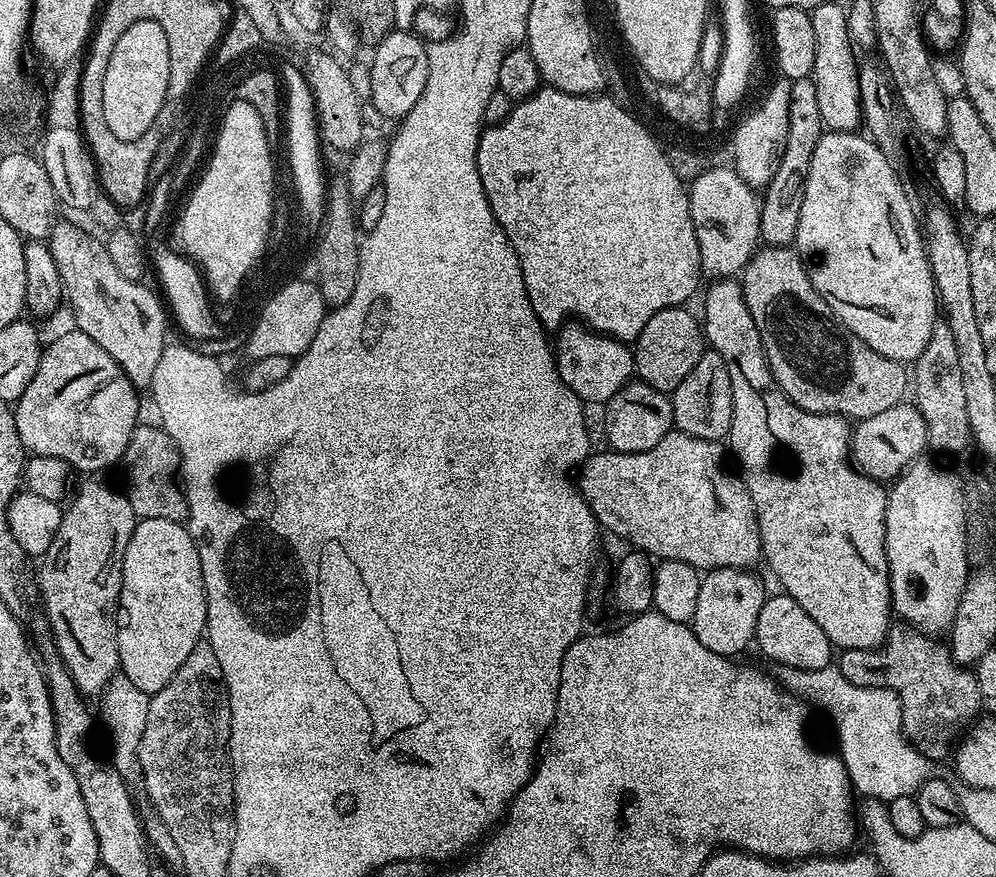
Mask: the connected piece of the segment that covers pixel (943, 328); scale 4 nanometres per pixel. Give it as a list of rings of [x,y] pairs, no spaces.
[[[944,320],[937,321],[925,350],[914,361],[912,368],[912,395],[916,408],[926,422],[928,445],[932,450],[960,454],[966,440],[966,407],[962,370],[959,369],[958,348],[954,334]]]

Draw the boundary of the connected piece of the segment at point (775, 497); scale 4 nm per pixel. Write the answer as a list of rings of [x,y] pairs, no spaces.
[[[716,278],[711,281],[712,285],[708,289],[705,287],[704,292],[704,316],[702,315],[702,327],[704,329],[704,338],[707,347],[711,351],[717,352],[730,370],[730,386],[732,387],[732,428],[727,434],[727,439],[732,440],[730,452],[736,455],[736,460],[740,463],[738,467],[739,475],[748,487],[750,498],[756,507],[756,517],[760,527],[760,546],[762,549],[763,559],[768,560],[768,568],[774,575],[780,579],[783,591],[814,622],[818,622],[818,627],[822,629],[822,634],[830,638],[830,642],[837,649],[843,650],[853,648],[862,650],[863,648],[879,648],[885,640],[888,639],[890,625],[894,620],[892,610],[892,591],[890,590],[890,578],[888,577],[888,559],[886,558],[886,506],[888,505],[888,493],[885,485],[878,480],[872,480],[869,476],[864,476],[857,472],[850,459],[850,424],[845,417],[835,416],[834,414],[814,414],[794,406],[786,398],[786,394],[776,385],[772,378],[772,371],[768,365],[768,359],[764,353],[764,347],[760,341],[758,330],[754,326],[754,318],[750,318],[750,310],[744,301],[744,289],[741,281],[736,278]]]

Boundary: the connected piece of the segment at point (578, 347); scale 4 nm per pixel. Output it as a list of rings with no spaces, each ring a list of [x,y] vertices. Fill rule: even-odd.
[[[580,322],[565,323],[555,336],[554,355],[558,374],[564,385],[584,401],[585,405],[607,405],[608,400],[614,398],[614,394],[618,394],[618,390],[622,390],[622,386],[626,386],[633,379],[636,357],[625,341],[593,332]]]

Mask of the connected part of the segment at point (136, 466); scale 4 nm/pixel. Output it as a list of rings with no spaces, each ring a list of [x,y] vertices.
[[[141,423],[135,430],[124,451],[123,491],[132,509],[140,520],[146,518],[166,518],[167,520],[187,521],[188,503],[180,478],[180,451],[163,428]]]

